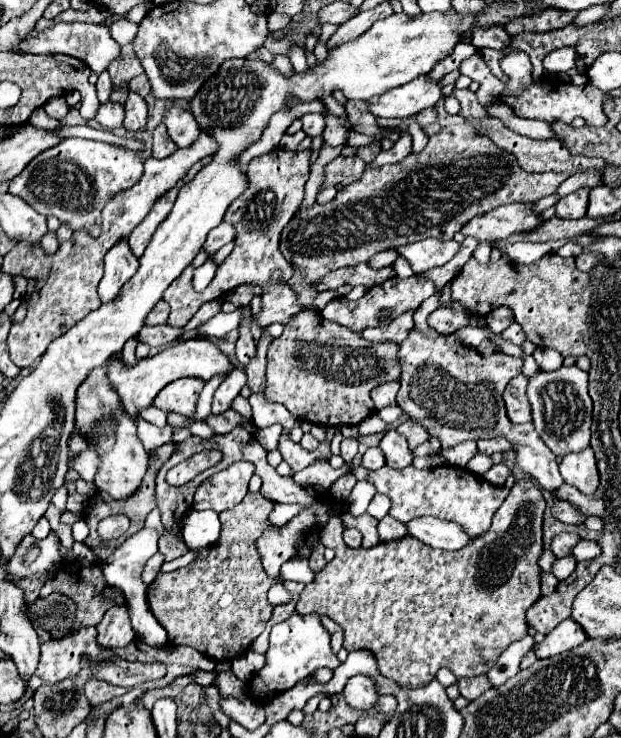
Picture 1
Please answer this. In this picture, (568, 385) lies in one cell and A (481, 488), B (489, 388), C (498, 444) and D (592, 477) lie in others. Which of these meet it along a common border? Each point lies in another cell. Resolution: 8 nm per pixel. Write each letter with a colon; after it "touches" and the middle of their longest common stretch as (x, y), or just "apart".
A: apart
B: touches (542, 439)
C: apart
D: touches (576, 452)

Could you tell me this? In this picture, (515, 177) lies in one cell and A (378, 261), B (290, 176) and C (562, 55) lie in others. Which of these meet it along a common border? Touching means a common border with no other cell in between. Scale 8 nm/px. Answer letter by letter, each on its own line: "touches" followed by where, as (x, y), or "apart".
A: touches (381, 251)
B: touches (280, 243)
C: apart

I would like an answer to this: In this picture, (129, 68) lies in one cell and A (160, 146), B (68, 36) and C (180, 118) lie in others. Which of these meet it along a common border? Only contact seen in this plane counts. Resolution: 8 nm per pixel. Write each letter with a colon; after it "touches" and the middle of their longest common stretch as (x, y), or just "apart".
A: apart
B: touches (116, 59)
C: apart

